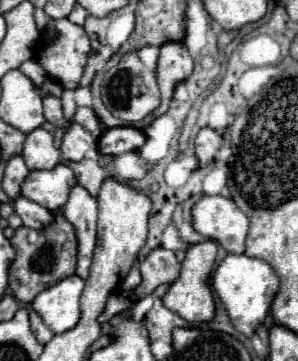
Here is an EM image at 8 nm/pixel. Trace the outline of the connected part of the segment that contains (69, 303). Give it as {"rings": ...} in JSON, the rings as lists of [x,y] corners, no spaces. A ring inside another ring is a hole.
{"rings":[[[79,275],[61,279],[59,283],[41,291],[31,303],[33,311],[39,313],[43,323],[53,333],[65,333],[79,321],[79,295],[85,281]]]}

